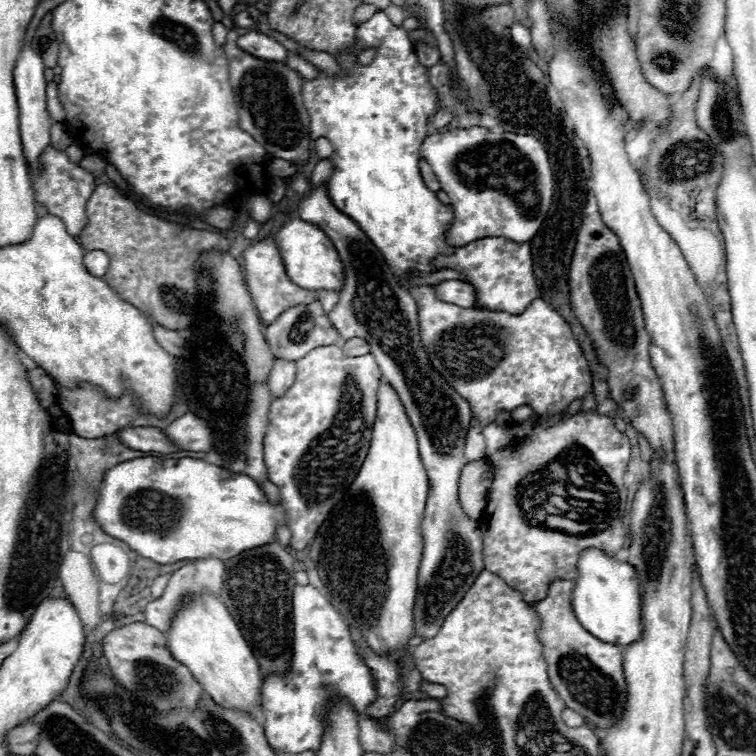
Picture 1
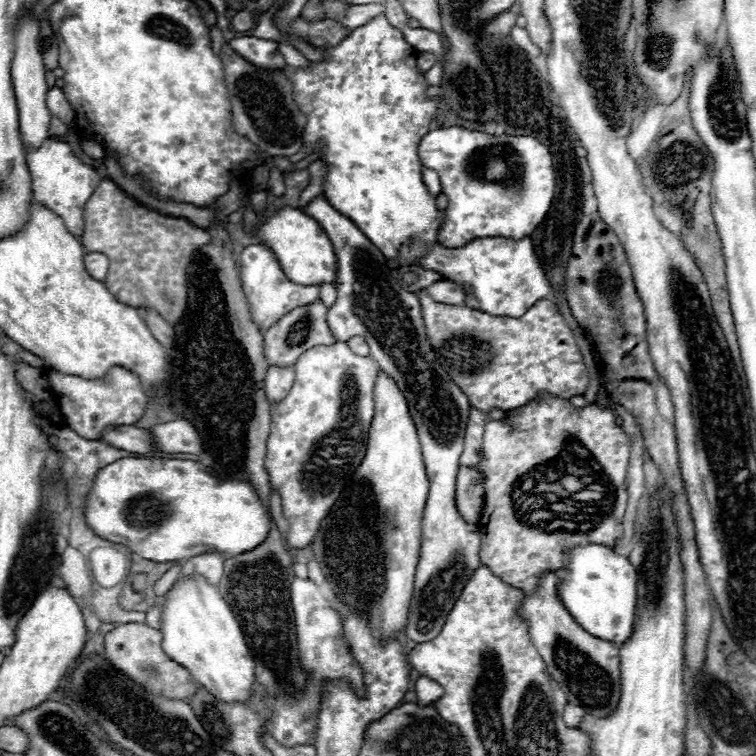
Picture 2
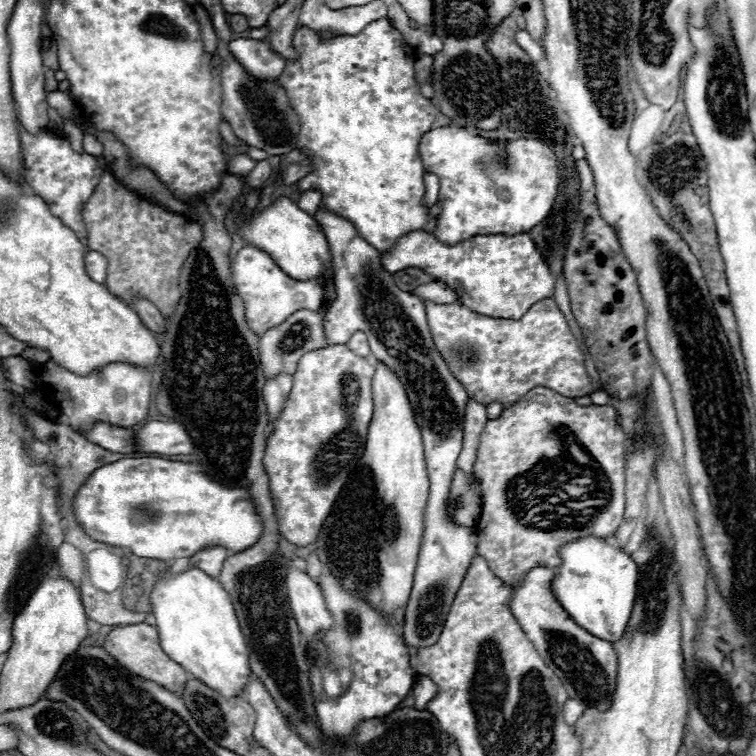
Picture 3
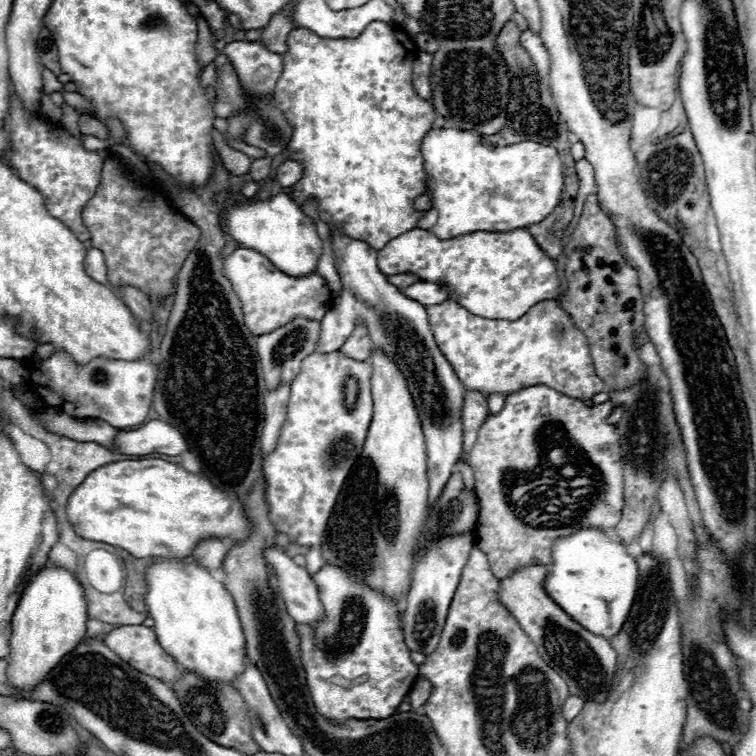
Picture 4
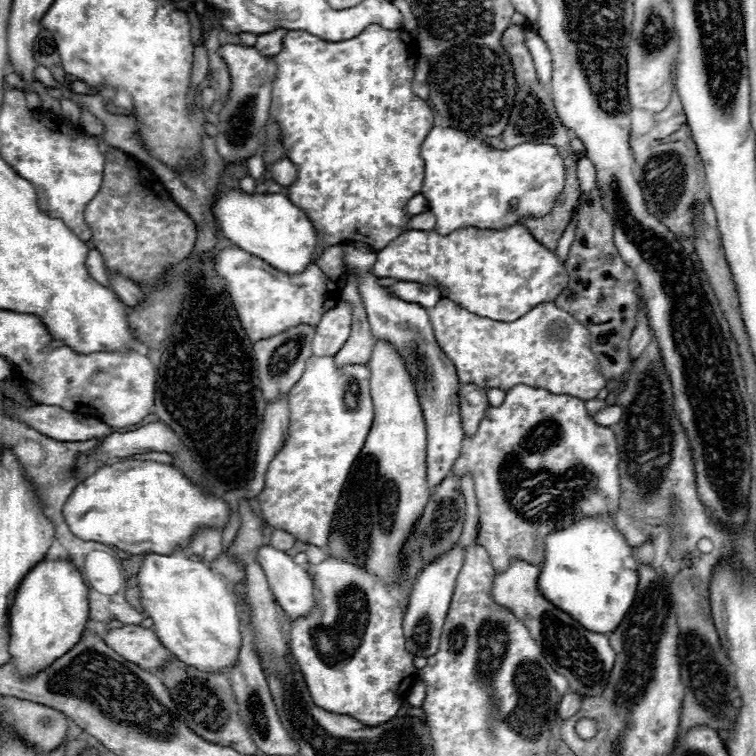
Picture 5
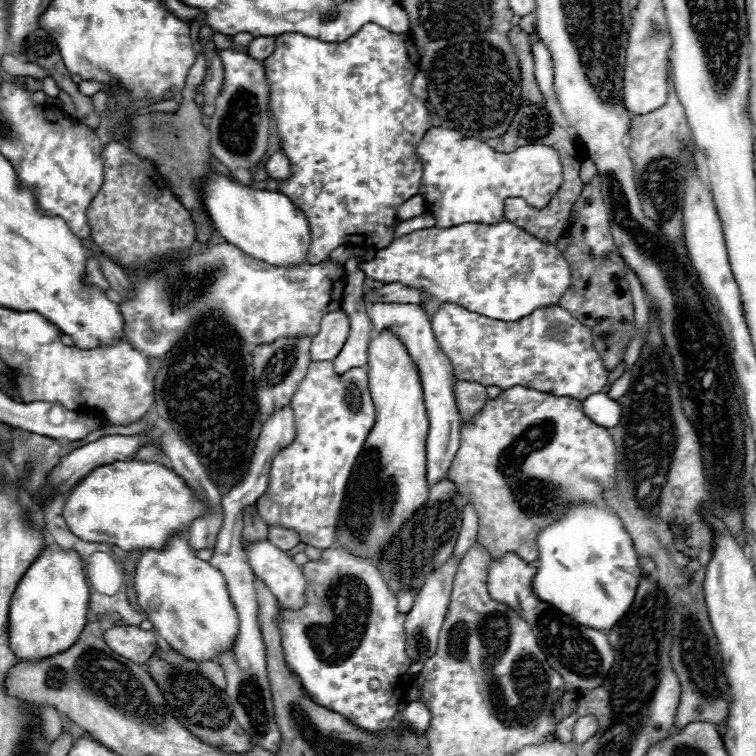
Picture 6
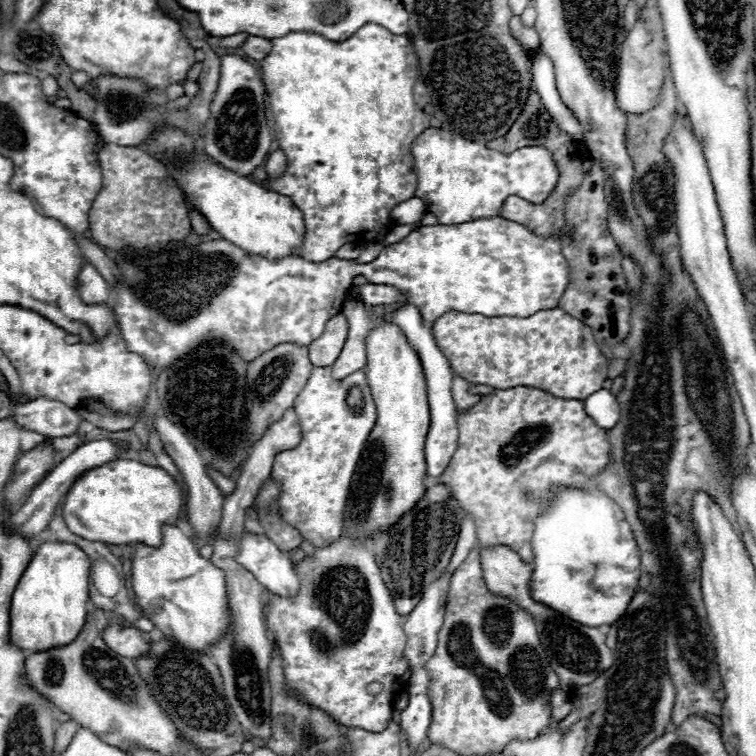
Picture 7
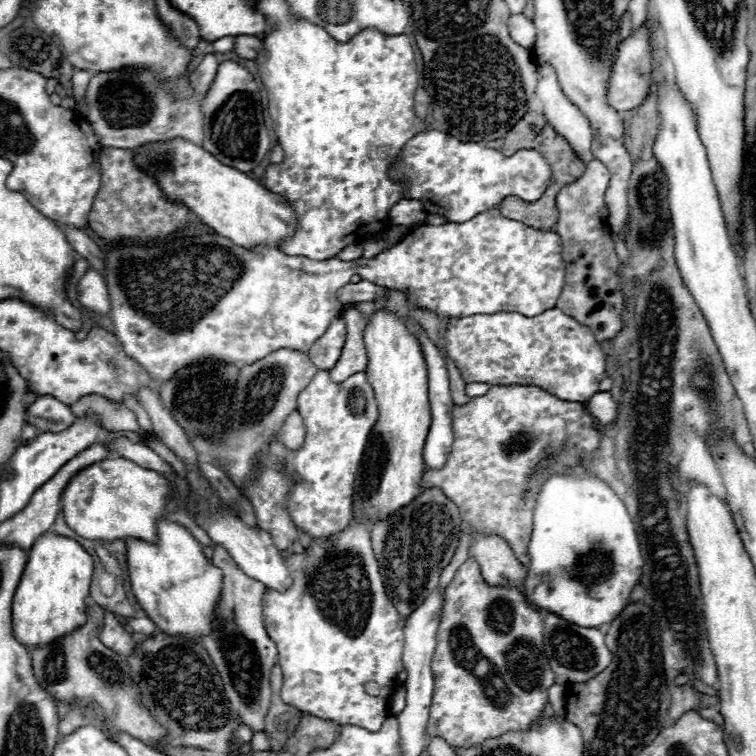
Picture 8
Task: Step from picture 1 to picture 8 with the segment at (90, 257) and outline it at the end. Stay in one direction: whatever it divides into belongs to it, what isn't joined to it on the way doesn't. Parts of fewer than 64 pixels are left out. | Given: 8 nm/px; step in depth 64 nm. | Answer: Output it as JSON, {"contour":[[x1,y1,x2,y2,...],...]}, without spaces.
{"contour":[[88,270,78,282,78,300,80,304,98,318,108,316,110,298,104,278,96,270]]}

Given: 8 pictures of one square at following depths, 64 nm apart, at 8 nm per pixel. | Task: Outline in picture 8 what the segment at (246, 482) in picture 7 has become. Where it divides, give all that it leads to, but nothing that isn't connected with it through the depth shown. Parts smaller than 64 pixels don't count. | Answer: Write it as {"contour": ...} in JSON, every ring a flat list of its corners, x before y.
{"contour":[[294,410,294,412,286,418,286,422,284,422,284,426,282,426,280,434,278,434,278,440,284,442,290,450,298,450,298,448,304,444,304,436,306,436,304,420,302,420,300,412]]}

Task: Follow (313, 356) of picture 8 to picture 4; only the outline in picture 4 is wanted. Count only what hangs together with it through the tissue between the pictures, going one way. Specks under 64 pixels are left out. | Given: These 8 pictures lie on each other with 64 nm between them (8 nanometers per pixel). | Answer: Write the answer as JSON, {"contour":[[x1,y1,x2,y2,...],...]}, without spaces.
{"contour":[[334,234,332,236,332,248,336,254,336,266,338,272,342,276,342,292,338,298,334,298,330,310,326,312,326,316,320,322,320,336,318,336,318,344,316,344,316,352,326,354,326,352,336,352,342,348,342,344,346,342,346,338,352,334,356,322,366,322,370,338,374,342,374,348,384,350,390,358,394,358,394,362,398,362,398,368,402,370,408,388,412,392,418,416,422,420,422,428,424,428,424,436,426,436,427,451,427,477,430,480,430,498,428,502,434,504,438,494,442,492,442,488,446,486,450,474,454,472,454,466,462,454,462,394,464,394,464,386,460,384,458,376,454,374,450,362,444,358,444,354,440,352,438,344,434,342,430,324,428,324,428,316,426,316,426,308,420,302,414,302,410,298,406,298,402,292,398,292,396,286,392,286,386,276,378,270,376,264,376,252,362,240,352,240,348,236,340,236]]}

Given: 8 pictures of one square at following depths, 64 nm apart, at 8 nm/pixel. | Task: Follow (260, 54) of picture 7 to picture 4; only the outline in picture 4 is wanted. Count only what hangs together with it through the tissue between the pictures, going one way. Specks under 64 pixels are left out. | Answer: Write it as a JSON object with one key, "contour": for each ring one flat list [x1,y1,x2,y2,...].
{"contour":[[284,10,270,20,270,24,262,30,262,36,258,42,262,46,266,46,270,52,284,54,286,52,286,38,292,30,294,30,294,26,290,22,290,14,288,14,288,10]]}

